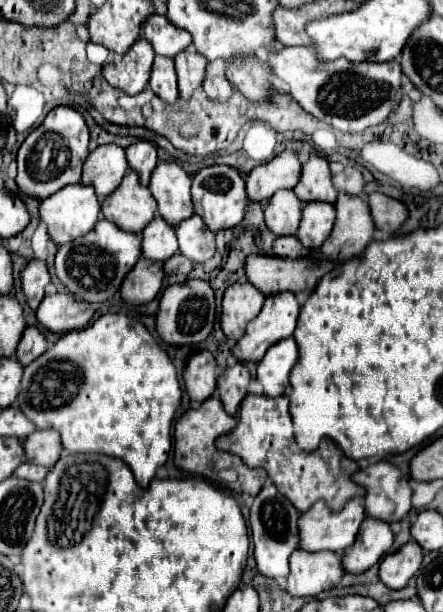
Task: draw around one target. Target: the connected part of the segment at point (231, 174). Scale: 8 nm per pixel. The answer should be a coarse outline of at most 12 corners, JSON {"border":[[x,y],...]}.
{"border":[[230,165],[200,169],[194,211],[212,231],[248,211],[246,181]]}

